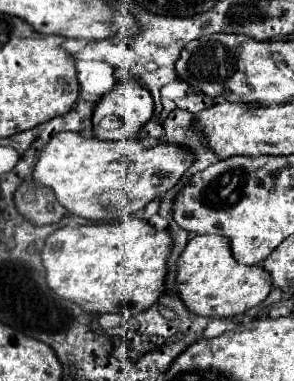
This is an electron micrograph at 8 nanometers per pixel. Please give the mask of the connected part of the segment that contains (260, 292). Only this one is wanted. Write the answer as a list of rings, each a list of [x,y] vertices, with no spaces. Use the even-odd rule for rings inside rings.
[[[220,234],[192,236],[178,262],[178,290],[182,302],[198,316],[208,318],[232,318],[254,306],[258,306],[272,290],[270,274],[254,264],[238,264],[232,256],[228,238]]]

